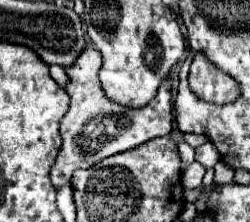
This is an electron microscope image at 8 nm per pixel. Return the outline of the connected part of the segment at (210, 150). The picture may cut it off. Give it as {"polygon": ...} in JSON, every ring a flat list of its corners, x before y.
{"polygon":[[210,141,195,149,195,160,203,164,207,169,213,168,221,159,218,150]]}

